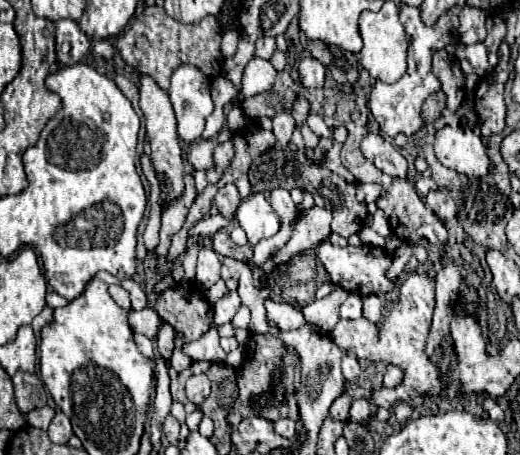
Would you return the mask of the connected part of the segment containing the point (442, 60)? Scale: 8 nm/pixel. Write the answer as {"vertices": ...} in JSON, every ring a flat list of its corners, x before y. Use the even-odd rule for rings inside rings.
{"vertices":[[439,49,433,55,433,73,441,81,441,89,447,95,447,109,455,111,463,101,463,85,465,85,465,75,459,67,459,61,445,49]]}

